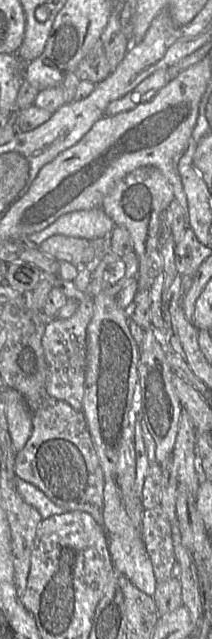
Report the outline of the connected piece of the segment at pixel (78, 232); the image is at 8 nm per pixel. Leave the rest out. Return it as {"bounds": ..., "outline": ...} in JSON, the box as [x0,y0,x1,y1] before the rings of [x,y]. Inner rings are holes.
{"bounds":[28,207,115,245],"outline":[[[102,207],[79,210],[59,217],[42,231],[28,236],[31,242],[40,245],[53,235],[65,235],[89,241],[108,237],[115,224]]]}

